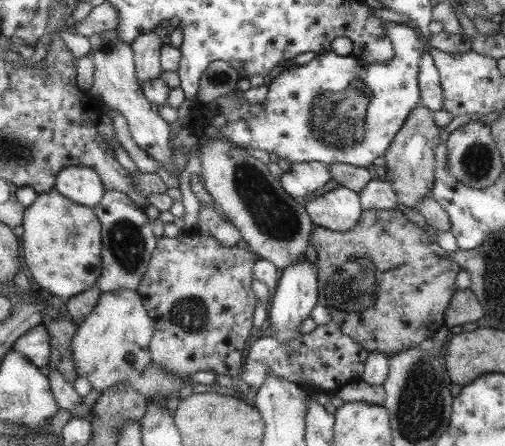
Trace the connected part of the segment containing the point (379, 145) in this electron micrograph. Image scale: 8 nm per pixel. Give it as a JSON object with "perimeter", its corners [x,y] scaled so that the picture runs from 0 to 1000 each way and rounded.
{"perimeter":[[[762,47],[762,65],[780,110],[774,135],[758,141],[709,139],[709,130],[693,121],[671,126],[659,114],[634,117],[608,141],[572,148],[537,175],[531,209],[519,229],[519,251],[489,269],[450,271],[434,300],[453,309],[467,327],[541,341],[574,365],[630,363],[651,370],[671,363],[735,377],[735,361],[764,343],[808,256],[834,231],[828,139],[840,119],[838,101],[812,54]]]}

